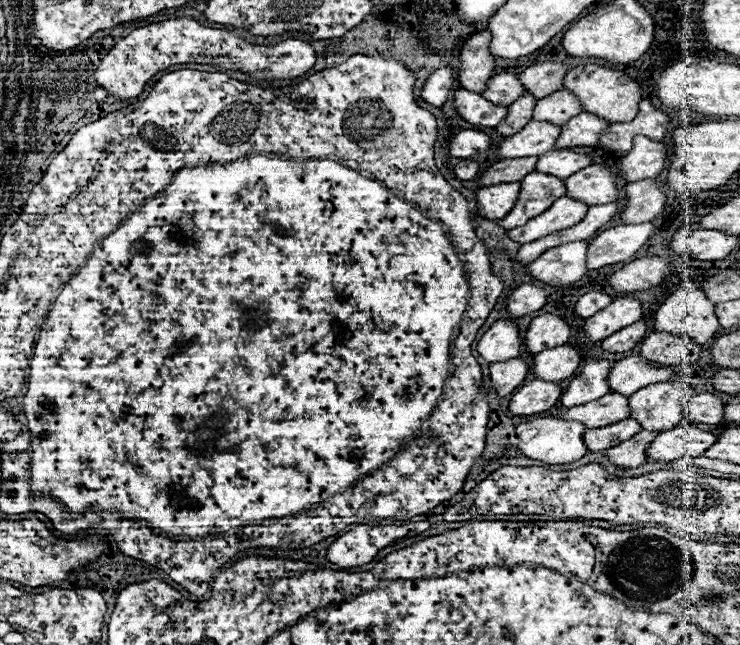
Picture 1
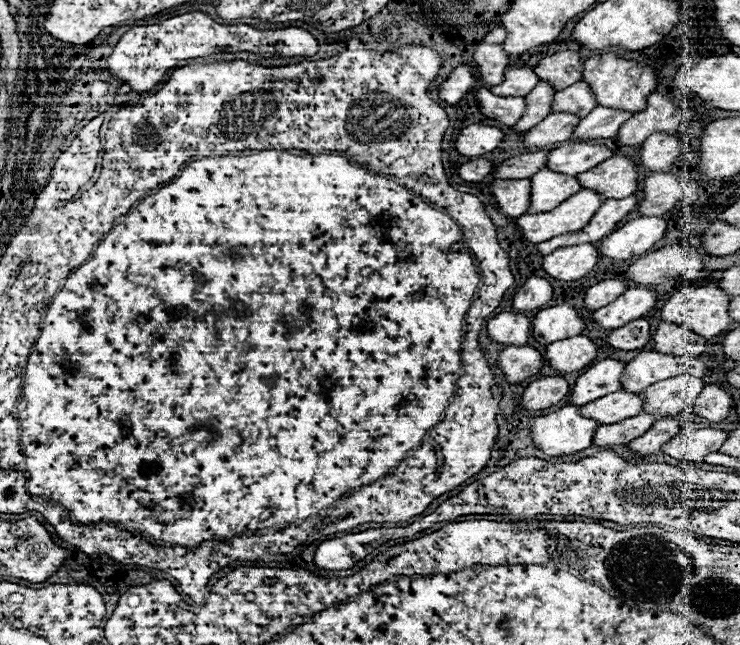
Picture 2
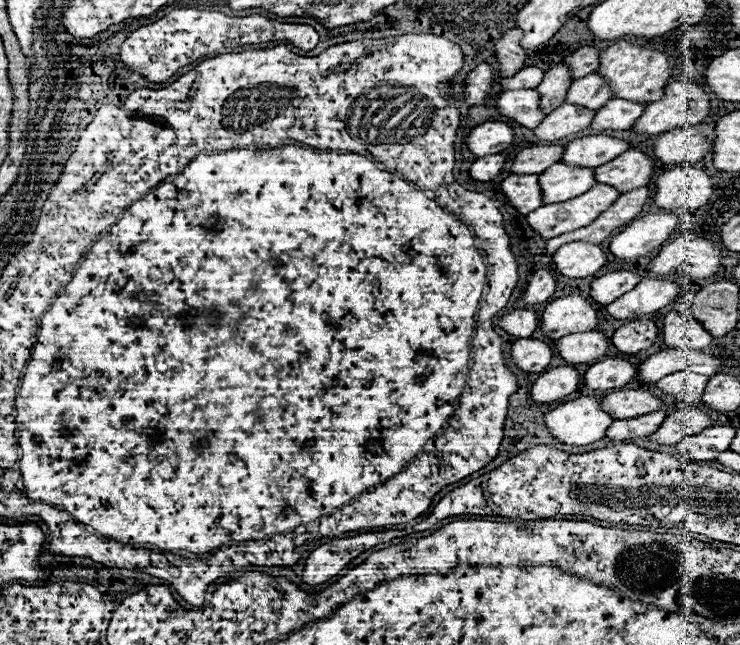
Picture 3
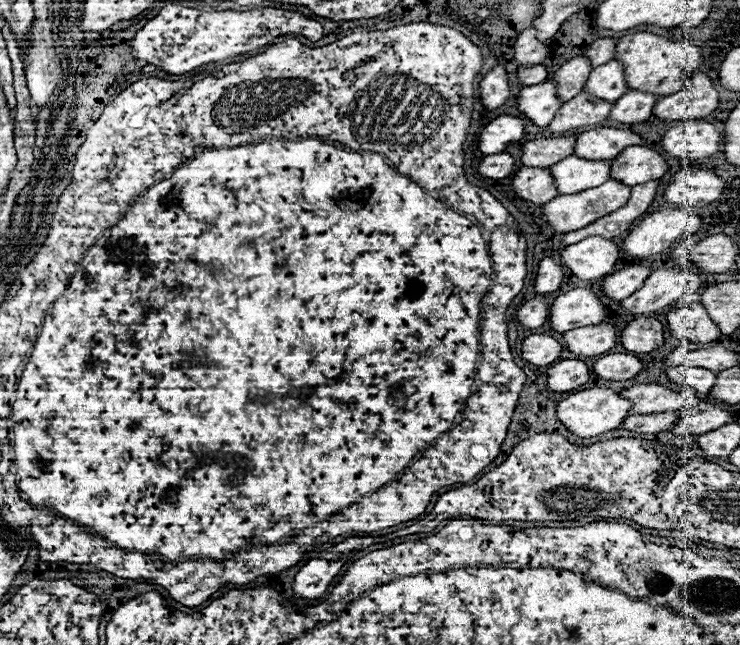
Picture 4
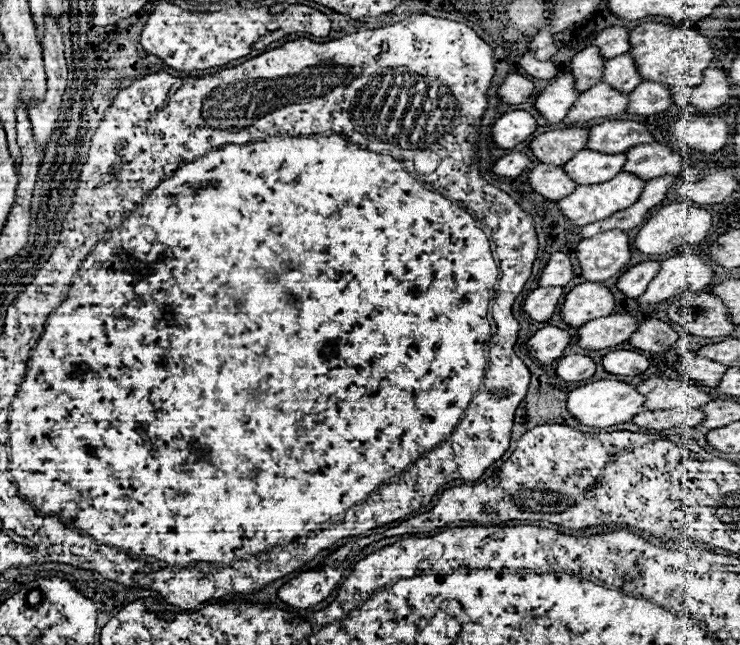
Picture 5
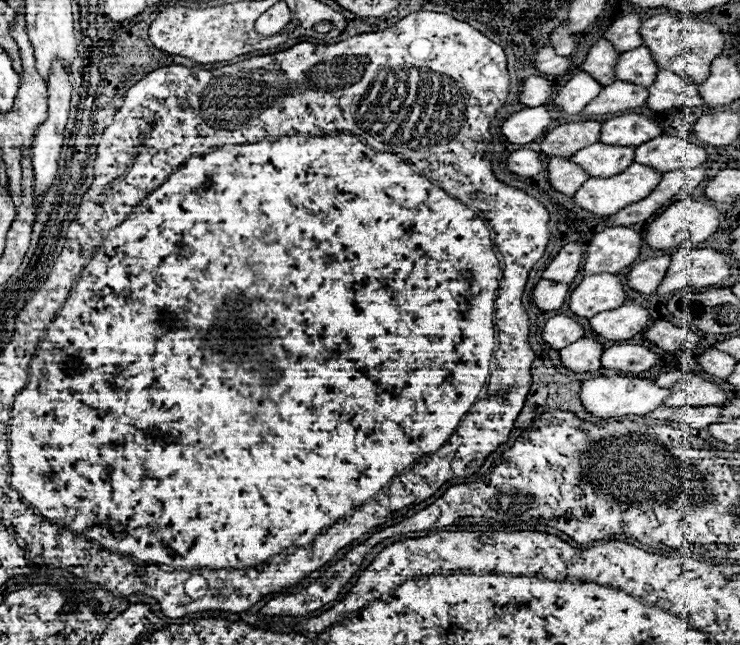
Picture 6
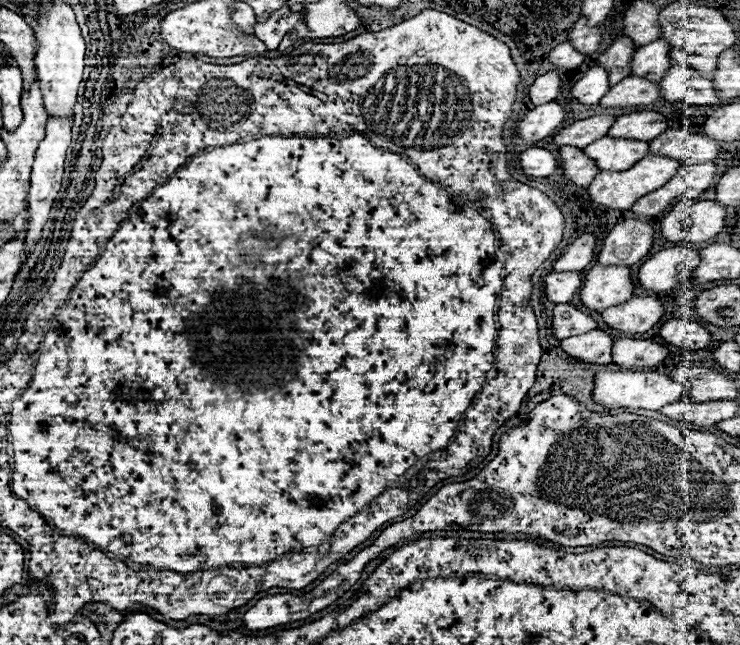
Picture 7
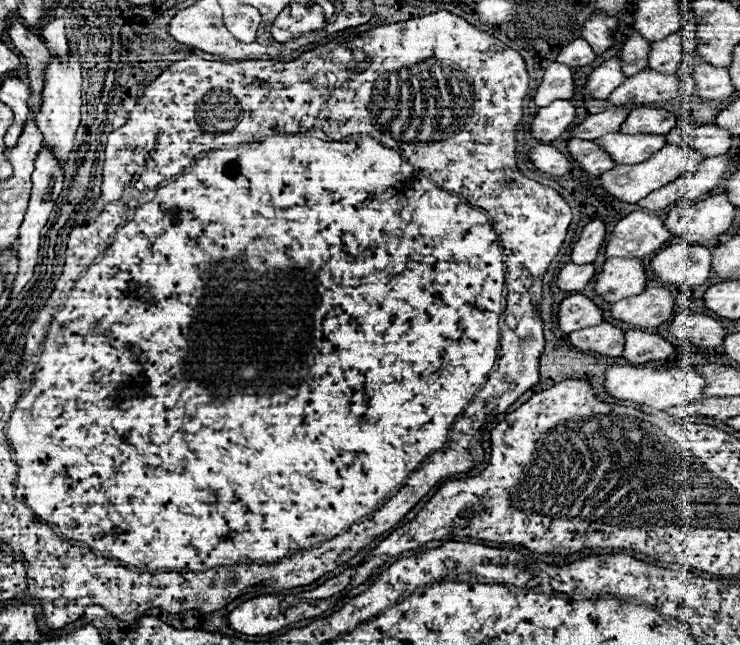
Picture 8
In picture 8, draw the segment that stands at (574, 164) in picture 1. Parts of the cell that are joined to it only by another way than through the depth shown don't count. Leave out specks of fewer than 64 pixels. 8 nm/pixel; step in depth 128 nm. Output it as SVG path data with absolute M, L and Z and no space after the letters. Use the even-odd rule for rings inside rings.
M634 108L620 126L622 134L668 134L676 126L676 116L664 108Z

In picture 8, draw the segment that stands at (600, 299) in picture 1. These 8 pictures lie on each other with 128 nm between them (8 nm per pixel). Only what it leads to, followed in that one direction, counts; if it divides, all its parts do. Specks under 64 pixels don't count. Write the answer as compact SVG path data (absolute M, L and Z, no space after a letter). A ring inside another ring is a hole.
M680 242L660 250L650 262L658 280L668 284L700 286L710 278L712 254L706 246Z

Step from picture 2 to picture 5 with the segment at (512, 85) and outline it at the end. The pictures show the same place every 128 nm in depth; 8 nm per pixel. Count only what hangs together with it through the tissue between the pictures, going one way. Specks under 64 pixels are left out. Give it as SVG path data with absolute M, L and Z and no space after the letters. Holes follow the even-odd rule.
M528 52L522 58L522 68L526 70L528 76L542 78L542 80L550 80L550 78L554 78L558 74L558 68L554 66L554 62L550 62L550 60L538 60L532 52Z

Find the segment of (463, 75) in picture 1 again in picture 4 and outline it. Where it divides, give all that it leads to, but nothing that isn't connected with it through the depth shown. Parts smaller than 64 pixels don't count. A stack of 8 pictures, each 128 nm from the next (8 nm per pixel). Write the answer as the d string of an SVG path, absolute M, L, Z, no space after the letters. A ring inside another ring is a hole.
M528 28L524 30L516 44L514 44L514 56L518 64L542 64L544 58L548 56L550 48L536 38L536 30Z

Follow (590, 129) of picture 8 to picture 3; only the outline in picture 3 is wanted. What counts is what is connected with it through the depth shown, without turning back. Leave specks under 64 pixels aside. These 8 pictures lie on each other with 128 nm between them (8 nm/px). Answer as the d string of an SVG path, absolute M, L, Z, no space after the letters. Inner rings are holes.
M556 144L524 148L514 158L512 172L514 174L542 174L548 166L562 160L564 150L566 150L566 146L556 146Z

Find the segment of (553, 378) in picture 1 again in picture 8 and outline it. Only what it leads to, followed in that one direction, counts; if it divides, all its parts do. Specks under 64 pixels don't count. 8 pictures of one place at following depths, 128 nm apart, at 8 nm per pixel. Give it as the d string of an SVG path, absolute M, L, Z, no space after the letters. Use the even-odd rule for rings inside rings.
M646 288L642 294L624 298L612 304L612 318L640 326L656 328L670 320L674 310L674 296L668 288Z

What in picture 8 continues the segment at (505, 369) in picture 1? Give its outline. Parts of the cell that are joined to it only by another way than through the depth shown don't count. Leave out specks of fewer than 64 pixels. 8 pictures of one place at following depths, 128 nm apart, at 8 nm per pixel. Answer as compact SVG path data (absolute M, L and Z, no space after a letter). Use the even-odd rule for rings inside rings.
M570 294L560 302L560 328L570 334L576 328L588 328L602 322L602 310L584 294Z

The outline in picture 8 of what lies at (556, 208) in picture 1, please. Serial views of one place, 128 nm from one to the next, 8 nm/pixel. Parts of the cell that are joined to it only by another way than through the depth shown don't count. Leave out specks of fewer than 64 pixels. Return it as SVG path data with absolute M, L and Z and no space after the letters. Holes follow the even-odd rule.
M668 144L664 146L660 152L656 152L656 156L640 162L640 164L616 164L616 168L612 168L612 172L602 174L602 188L606 192L610 192L612 196L616 196L622 202L638 202L644 196L648 196L650 192L654 192L656 188L680 178L684 172L692 172L698 168L698 164L704 160L704 156L688 146L676 146L676 144Z

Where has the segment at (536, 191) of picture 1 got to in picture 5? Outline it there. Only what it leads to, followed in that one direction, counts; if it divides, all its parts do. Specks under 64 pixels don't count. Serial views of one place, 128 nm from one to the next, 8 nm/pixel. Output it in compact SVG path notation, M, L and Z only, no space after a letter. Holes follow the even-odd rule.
M580 150L570 162L564 164L564 170L576 184L598 184L608 182L612 176L622 172L626 164L626 154L602 154L596 150Z

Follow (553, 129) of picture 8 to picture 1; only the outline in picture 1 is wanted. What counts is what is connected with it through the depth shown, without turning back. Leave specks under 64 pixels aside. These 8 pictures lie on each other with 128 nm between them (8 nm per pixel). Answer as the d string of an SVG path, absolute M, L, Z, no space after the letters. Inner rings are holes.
M462 130L454 136L454 140L450 142L450 154L454 158L470 158L478 152L484 152L490 148L492 138L482 132L482 130Z

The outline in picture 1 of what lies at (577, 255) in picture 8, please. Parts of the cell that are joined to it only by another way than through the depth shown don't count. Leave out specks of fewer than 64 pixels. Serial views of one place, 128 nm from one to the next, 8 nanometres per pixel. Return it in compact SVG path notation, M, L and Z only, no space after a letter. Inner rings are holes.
M522 284L508 298L508 312L512 318L520 318L524 314L540 310L546 304L546 300L548 296L544 288L534 286L534 284Z

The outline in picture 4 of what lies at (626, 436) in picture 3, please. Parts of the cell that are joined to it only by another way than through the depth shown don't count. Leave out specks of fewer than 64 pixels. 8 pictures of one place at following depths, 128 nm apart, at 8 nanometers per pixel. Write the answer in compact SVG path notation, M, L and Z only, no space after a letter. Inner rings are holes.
M660 412L660 414L632 414L624 420L622 428L638 434L658 434L672 430L678 420L678 412Z

